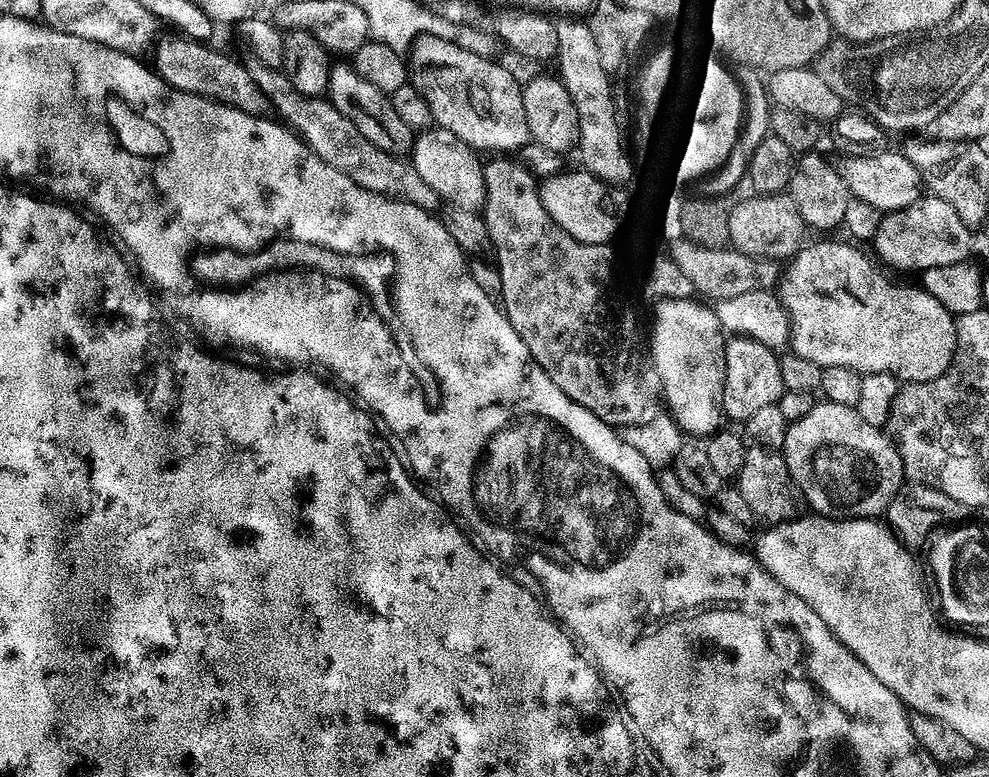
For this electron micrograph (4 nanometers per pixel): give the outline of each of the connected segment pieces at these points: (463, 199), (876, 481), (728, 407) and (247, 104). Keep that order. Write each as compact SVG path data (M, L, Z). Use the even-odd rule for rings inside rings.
M439 126L421 131L410 149L410 162L422 182L426 182L443 203L462 206L462 210L471 212L480 212L484 206L484 167L479 158L477 149Z
M818 402L810 410L810 414L806 414L806 418L798 418L789 423L786 430L786 442L783 446L784 461L792 475L792 483L796 485L797 493L802 497L803 503L808 504L813 513L818 516L829 516L832 520L870 520L880 518L885 515L893 498L900 493L902 485L905 483L904 467L902 466L902 458L900 452L896 449L893 437L887 436L887 431L870 426L870 422L866 422L866 418L862 418L860 411L856 407L838 406L831 402Z
M737 335L724 345L726 374L724 375L724 415L728 420L747 422L762 406L777 403L784 393L780 356L762 342Z
M180 34L171 35L162 37L158 42L156 40L154 44L154 47L156 46L154 72L168 83L169 88L206 96L209 100L216 100L219 104L230 104L243 112L256 114L261 111L263 96L243 63L238 64L234 57L227 56L216 48L208 48L212 46L207 43L189 40Z

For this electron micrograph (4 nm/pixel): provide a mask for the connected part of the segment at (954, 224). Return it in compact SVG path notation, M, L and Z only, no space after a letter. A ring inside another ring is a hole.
M932 198L929 204L923 204L893 219L896 221L889 226L888 232L881 231L875 237L875 255L880 255L890 267L913 274L925 272L934 266L965 263L971 257L968 255L972 252L973 229L966 222L962 222L962 218L958 218L958 210L954 210L954 206L950 206L946 201Z

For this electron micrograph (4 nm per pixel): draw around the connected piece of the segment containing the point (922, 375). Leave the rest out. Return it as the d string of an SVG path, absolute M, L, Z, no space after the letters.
M824 238L821 244L809 243L804 247L798 255L787 265L788 281L785 282L785 292L782 292L784 307L787 308L789 317L793 323L792 338L790 341L791 351L797 352L802 358L810 358L810 362L818 362L820 368L849 368L861 374L873 372L874 374L890 374L901 382L911 382L914 384L929 384L932 380L945 376L952 368L957 356L956 344L956 320L951 312L946 310L946 306L942 306L942 302L938 302L938 298L934 298L923 288L913 286L907 288L906 285L891 284L878 269L872 265L873 257L871 255L863 256L859 252L855 243L839 244L836 240L828 240L832 238Z

